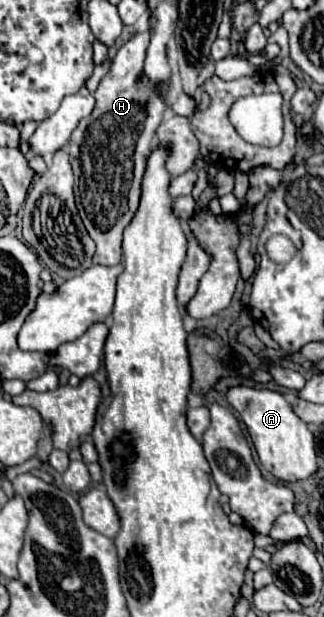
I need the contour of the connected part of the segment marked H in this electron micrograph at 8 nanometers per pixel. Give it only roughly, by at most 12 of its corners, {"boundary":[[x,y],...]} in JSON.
{"boundary":[[132,36],[68,154],[94,264],[122,262],[170,106]]}

